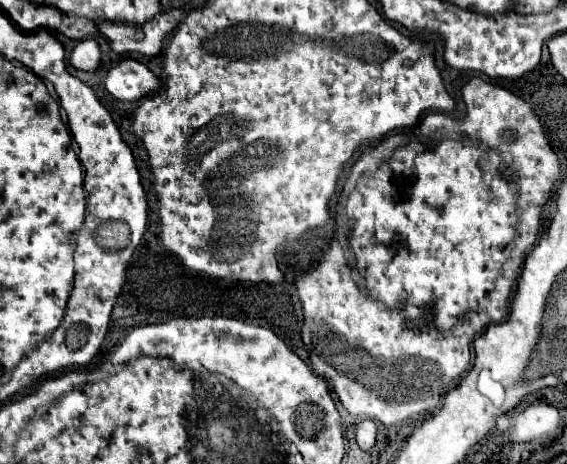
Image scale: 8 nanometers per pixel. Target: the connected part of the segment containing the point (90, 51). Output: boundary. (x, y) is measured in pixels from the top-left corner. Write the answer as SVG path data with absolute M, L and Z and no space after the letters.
M83 39L71 53L69 63L81 71L95 71L101 61L101 51L95 39Z

